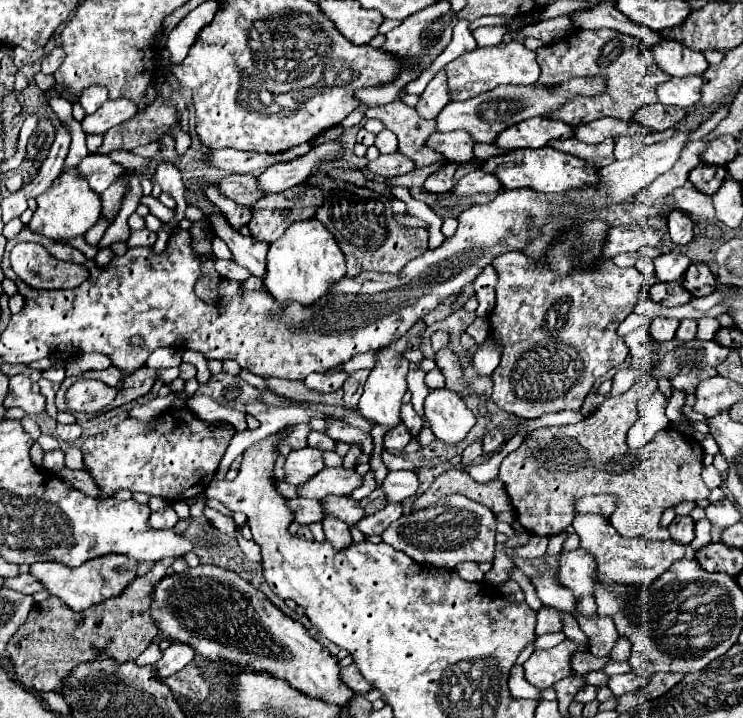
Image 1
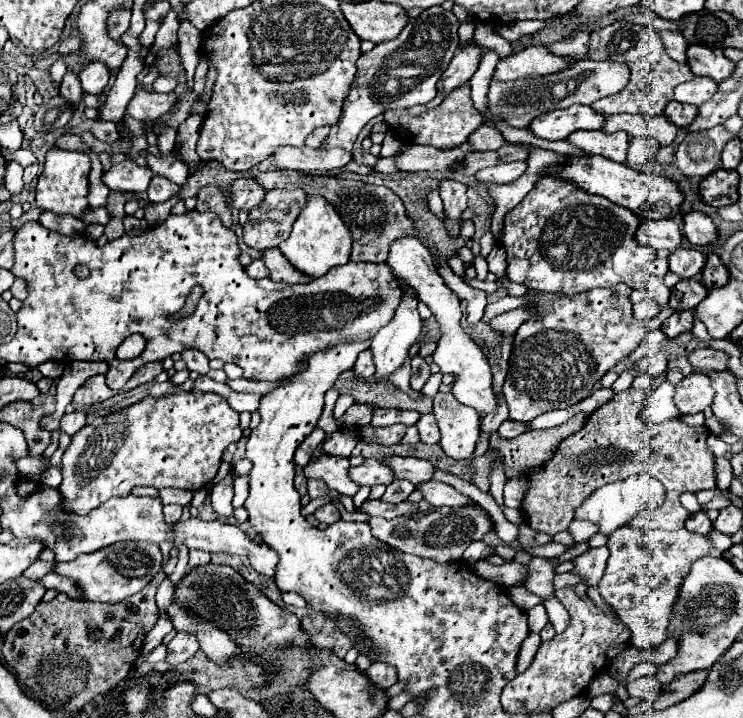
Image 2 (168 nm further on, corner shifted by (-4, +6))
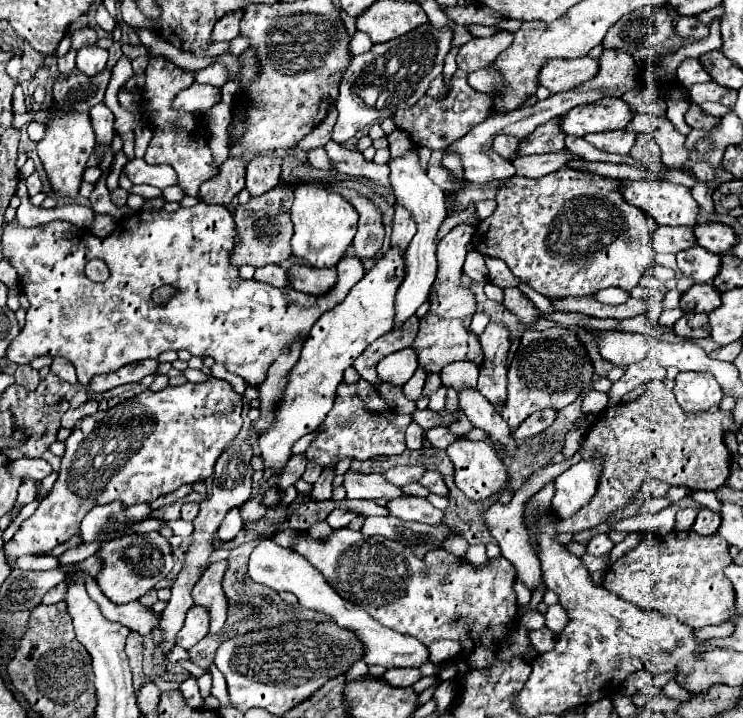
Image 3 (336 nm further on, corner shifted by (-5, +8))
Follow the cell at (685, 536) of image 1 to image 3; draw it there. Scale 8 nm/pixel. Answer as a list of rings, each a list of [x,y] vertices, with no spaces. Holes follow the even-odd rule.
[[[703,508],[703,510],[699,510],[699,514],[697,514],[697,520],[695,520],[695,524],[693,524],[693,530],[695,530],[697,534],[715,534],[717,528],[719,528],[719,524],[721,524],[721,514]]]

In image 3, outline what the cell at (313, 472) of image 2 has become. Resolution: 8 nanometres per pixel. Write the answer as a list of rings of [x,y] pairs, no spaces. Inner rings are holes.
[[[345,474],[343,486],[347,490],[347,500],[359,498],[359,500],[395,500],[405,496],[403,490],[389,480],[385,480],[381,474]]]

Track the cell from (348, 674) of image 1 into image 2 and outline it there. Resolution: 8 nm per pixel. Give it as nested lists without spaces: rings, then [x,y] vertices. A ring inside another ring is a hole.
[[[372,662],[372,666],[364,674],[378,688],[390,688],[392,684],[396,684],[396,668],[392,668],[390,664],[384,664],[384,662]]]

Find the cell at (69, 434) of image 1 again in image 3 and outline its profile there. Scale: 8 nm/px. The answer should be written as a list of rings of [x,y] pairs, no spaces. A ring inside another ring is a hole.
[[[89,400],[87,404],[83,404],[83,406],[79,406],[79,408],[69,408],[69,410],[63,414],[61,424],[63,424],[65,428],[73,428],[81,418],[93,414],[93,412],[95,412],[93,408],[97,408],[97,402],[93,402],[93,400]]]

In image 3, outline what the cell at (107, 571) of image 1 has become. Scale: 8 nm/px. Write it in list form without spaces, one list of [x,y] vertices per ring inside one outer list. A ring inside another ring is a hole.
[[[159,532],[131,534],[131,536],[117,538],[117,540],[109,540],[105,542],[105,546],[101,546],[97,554],[105,560],[103,570],[97,576],[97,584],[101,586],[103,594],[113,604],[125,604],[125,602],[139,600],[159,580],[167,578],[167,574],[173,568],[173,550]]]

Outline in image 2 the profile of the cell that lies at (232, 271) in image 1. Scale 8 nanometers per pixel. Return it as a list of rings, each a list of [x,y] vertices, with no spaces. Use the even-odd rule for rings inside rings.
[[[252,260],[252,264],[246,266],[246,272],[252,278],[268,278],[268,270],[266,270],[262,260]]]

